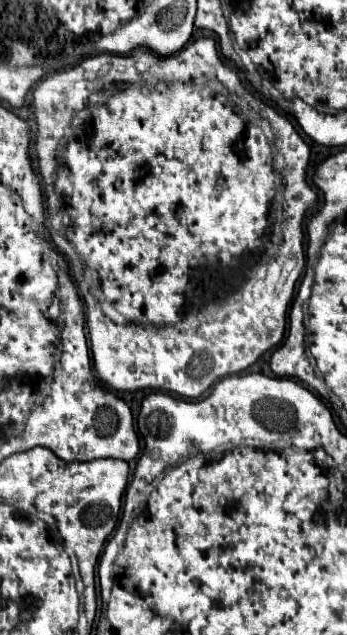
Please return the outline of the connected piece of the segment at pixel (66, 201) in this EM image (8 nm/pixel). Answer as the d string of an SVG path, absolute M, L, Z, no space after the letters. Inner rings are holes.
M198 38L196 42L188 44L180 52L176 52L172 56L164 56L164 58L152 54L144 47L133 51L136 51L136 54L132 52L130 56L101 53L84 59L82 64L78 64L78 66L53 70L46 75L48 78L44 77L44 80L41 79L37 82L37 85L27 94L25 103L26 108L33 111L37 126L32 148L36 151L38 174L41 176L41 183L46 187L46 196L48 196L46 206L50 206L48 220L50 220L52 242L54 242L56 250L66 258L68 268L70 268L72 276L76 278L78 290L80 290L84 306L86 306L86 324L88 324L90 342L92 342L92 358L94 358L96 378L106 388L118 390L118 392L136 392L136 390L150 388L150 390L172 392L172 394L194 400L194 398L200 398L204 392L208 392L208 388L212 388L216 380L220 380L222 376L238 374L238 372L246 370L264 352L268 352L270 348L276 348L284 340L286 316L288 316L288 308L294 298L294 286L302 274L302 268L298 268L296 274L292 274L292 276L282 274L274 280L270 276L274 274L274 270L278 272L278 266L272 264L272 262L276 262L276 256L306 256L304 254L304 220L306 220L306 214L318 206L318 192L306 182L306 170L310 164L310 146L298 134L298 130L294 128L294 124L290 122L288 116L284 116L274 106L256 98L250 90L244 88L238 72L234 72L222 60L218 62L220 54L218 54L214 38ZM68 126L70 126L68 138L74 138L72 140L74 142L72 158L68 158L68 148L64 148L64 136L62 136L62 132L66 132ZM280 175L284 176L284 180L286 180L286 192L282 194L284 202L286 202L286 208L284 208L286 220L284 220L284 224L274 224L274 222L268 224L268 210L272 204L270 200L274 200L274 196L278 194L278 190L282 186ZM195 270L200 276L196 277L197 284L194 286L193 274ZM182 280L184 280L184 284L188 284L188 280L190 280L190 288L186 294L182 290ZM174 316L179 321L175 324L169 324L169 320L174 320Z

